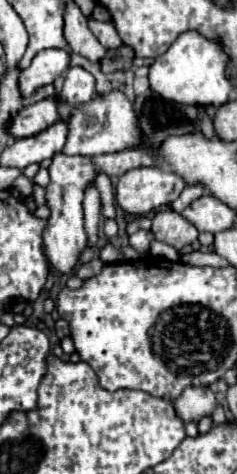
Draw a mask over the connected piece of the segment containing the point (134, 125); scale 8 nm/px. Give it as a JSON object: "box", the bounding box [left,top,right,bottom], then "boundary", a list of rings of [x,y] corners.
{"box":[56,90,144,156],"boundary":[[[112,90],[104,96],[94,96],[90,102],[84,102],[84,104],[68,104],[58,96],[56,104],[58,104],[60,120],[66,120],[66,126],[70,128],[64,150],[62,150],[64,154],[96,156],[96,154],[122,152],[128,148],[144,148],[134,106],[124,92]]]}

